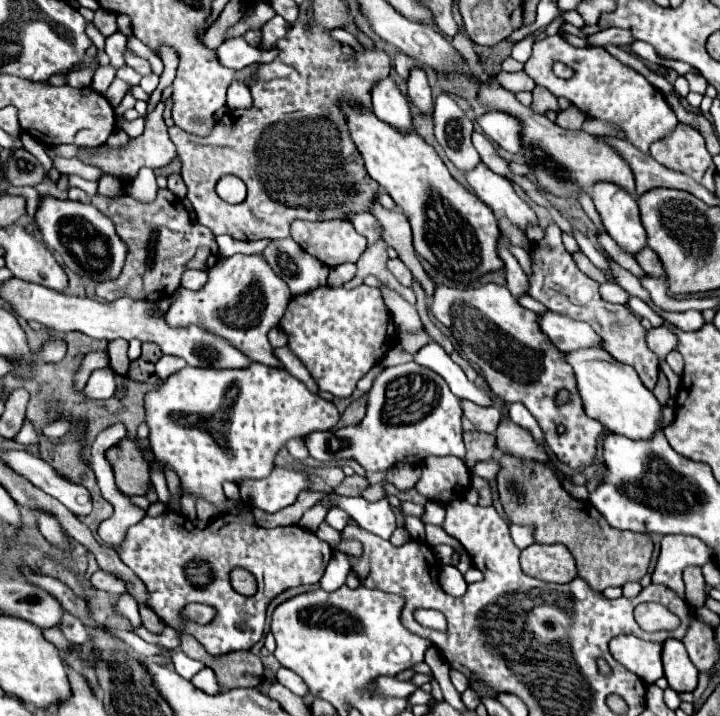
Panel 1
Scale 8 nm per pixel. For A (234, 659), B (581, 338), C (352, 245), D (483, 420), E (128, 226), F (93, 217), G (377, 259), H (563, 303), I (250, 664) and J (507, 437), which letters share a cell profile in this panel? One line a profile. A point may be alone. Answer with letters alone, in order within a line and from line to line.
A I
B
C
D
E
F
G
H
J

